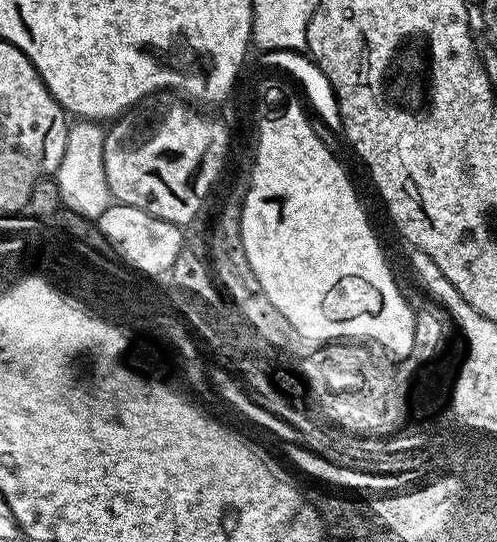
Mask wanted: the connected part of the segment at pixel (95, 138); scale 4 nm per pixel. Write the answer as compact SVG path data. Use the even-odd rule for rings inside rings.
M76 119L68 123L65 158L61 158L61 166L53 177L61 190L62 207L93 221L98 221L99 216L105 214L105 210L113 202L109 182L105 178L103 161L106 137L104 125L100 121Z

